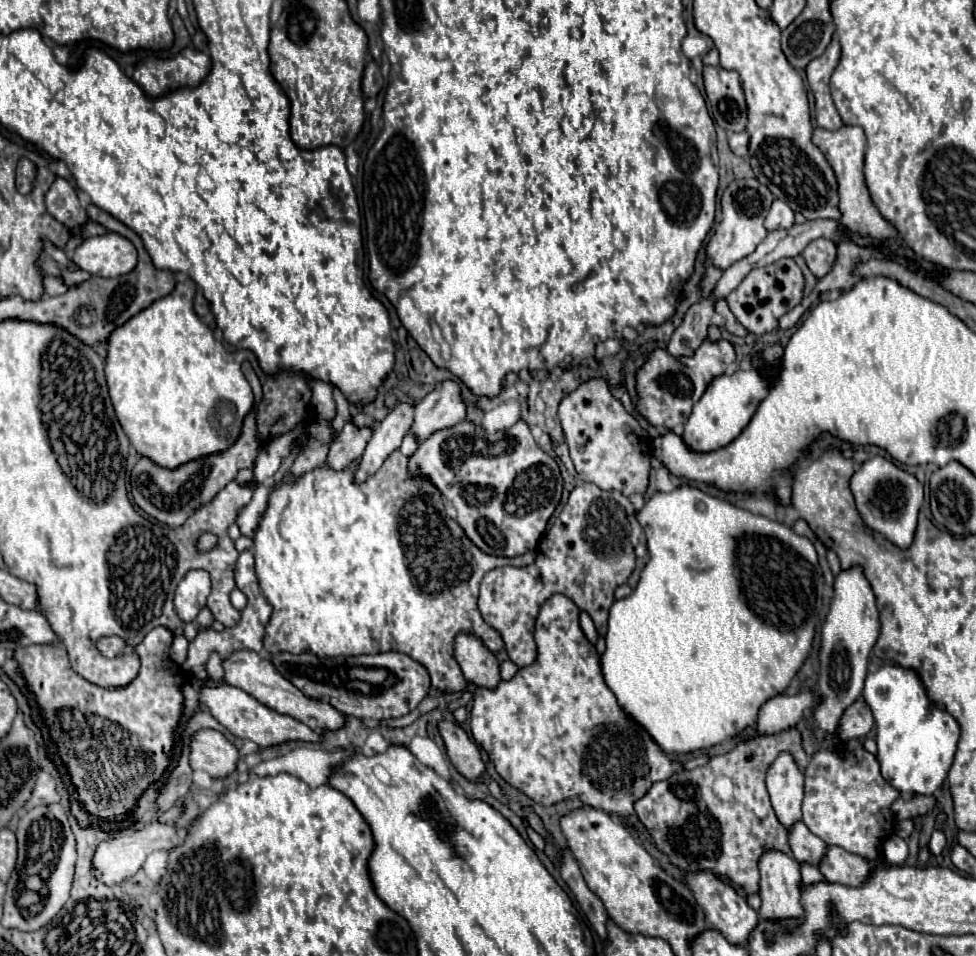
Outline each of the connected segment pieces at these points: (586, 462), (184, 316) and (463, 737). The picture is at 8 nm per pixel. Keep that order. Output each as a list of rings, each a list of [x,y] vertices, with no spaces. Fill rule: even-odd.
[[[596,377],[580,383],[576,391],[562,399],[558,417],[564,429],[566,443],[570,447],[570,459],[580,481],[594,483],[600,489],[616,489],[626,497],[646,491],[652,437],[630,413],[626,413],[622,403],[612,397],[604,379]]]
[[[182,277],[174,287],[174,293],[154,301],[154,305],[142,309],[110,333],[106,341],[106,381],[110,389],[110,399],[116,411],[116,417],[128,435],[132,447],[156,461],[162,467],[174,469],[182,463],[198,459],[208,453],[224,451],[240,433],[240,425],[244,415],[252,409],[254,397],[252,389],[240,369],[242,361],[250,361],[258,365],[258,359],[248,349],[226,349],[220,341],[214,339],[214,333],[208,325],[200,321],[194,313],[194,295],[196,283],[190,277]],[[208,417],[216,417],[216,431],[212,429]]]
[[[440,719],[438,731],[444,741],[446,755],[460,775],[464,775],[466,779],[480,779],[480,775],[486,775],[486,765],[480,757],[476,743],[456,721]]]

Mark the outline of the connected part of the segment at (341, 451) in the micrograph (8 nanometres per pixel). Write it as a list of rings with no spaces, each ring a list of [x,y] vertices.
[[[352,419],[346,421],[344,429],[338,433],[330,447],[326,465],[330,465],[332,469],[344,469],[352,459],[364,453],[364,447],[368,445],[372,431],[372,427],[356,427]]]

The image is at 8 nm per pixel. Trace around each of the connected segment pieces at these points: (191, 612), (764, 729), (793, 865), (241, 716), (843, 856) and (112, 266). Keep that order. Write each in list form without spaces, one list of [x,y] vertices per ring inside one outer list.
[[[192,569],[190,573],[186,573],[186,577],[178,583],[174,595],[174,607],[178,617],[184,623],[194,621],[200,609],[206,605],[208,595],[210,595],[210,575],[202,569]]]
[[[802,689],[796,695],[780,693],[762,705],[756,719],[756,731],[770,735],[790,729],[804,717],[806,709],[814,709],[816,701],[816,693],[810,689]]]
[[[766,851],[762,853],[758,861],[760,869],[760,889],[758,895],[762,899],[762,907],[758,909],[758,915],[762,919],[784,919],[784,917],[796,917],[802,919],[804,909],[800,905],[800,867],[798,861],[794,861],[792,855],[782,851]]]
[[[220,683],[218,687],[204,685],[200,689],[200,709],[208,711],[232,735],[236,735],[240,739],[252,739],[260,747],[278,745],[278,743],[284,743],[288,739],[294,739],[294,741],[318,741],[320,735],[322,735],[320,731],[310,729],[308,725],[296,721],[290,715],[274,713],[272,709],[268,709],[266,705],[262,705],[260,701],[254,701],[254,697],[250,697],[248,693],[242,693],[242,689],[232,687],[228,683]]]
[[[830,845],[818,863],[820,873],[824,875],[826,881],[830,883],[842,883],[842,885],[862,885],[862,881],[870,875],[872,869],[882,867],[882,863],[870,863],[862,859],[860,855],[848,853],[842,847]]]
[[[108,231],[84,239],[82,245],[76,247],[72,261],[90,275],[118,277],[134,269],[136,249],[126,237]]]

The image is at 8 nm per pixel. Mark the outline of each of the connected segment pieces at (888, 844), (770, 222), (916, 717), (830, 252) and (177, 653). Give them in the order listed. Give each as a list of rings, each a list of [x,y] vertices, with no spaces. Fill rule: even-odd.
[[[890,837],[884,841],[884,859],[890,865],[902,865],[908,857],[908,845],[902,837]]]
[[[776,199],[770,207],[770,213],[764,221],[766,229],[768,231],[774,231],[774,229],[788,229],[794,225],[794,211],[780,199]]]
[[[884,665],[876,673],[868,673],[862,697],[874,715],[878,761],[882,777],[900,793],[932,795],[948,777],[954,761],[960,727],[956,719],[936,707],[914,669],[900,665]]]
[[[814,239],[806,245],[806,249],[802,251],[802,257],[806,259],[808,269],[818,279],[822,279],[836,261],[836,245],[828,239]]]
[[[182,635],[182,637],[174,637],[174,643],[172,643],[172,659],[182,665],[184,659],[186,659],[186,651],[188,651],[188,639]]]

